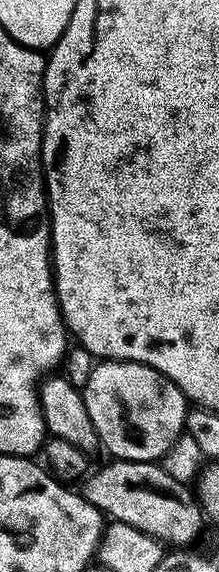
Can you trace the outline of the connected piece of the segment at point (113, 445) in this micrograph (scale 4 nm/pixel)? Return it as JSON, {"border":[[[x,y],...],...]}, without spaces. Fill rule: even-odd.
{"border":[[[100,360],[82,386],[86,412],[94,420],[100,446],[121,462],[159,463],[168,449],[185,433],[190,403],[165,374],[141,362]]]}

